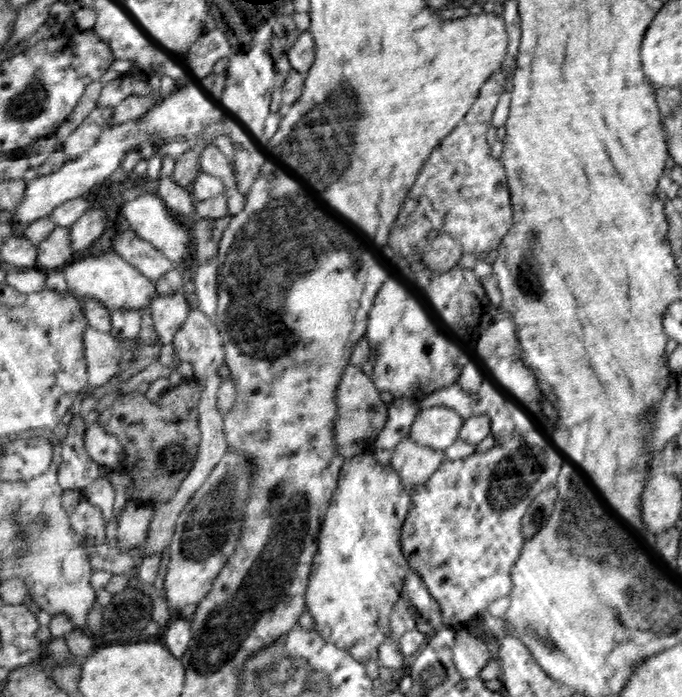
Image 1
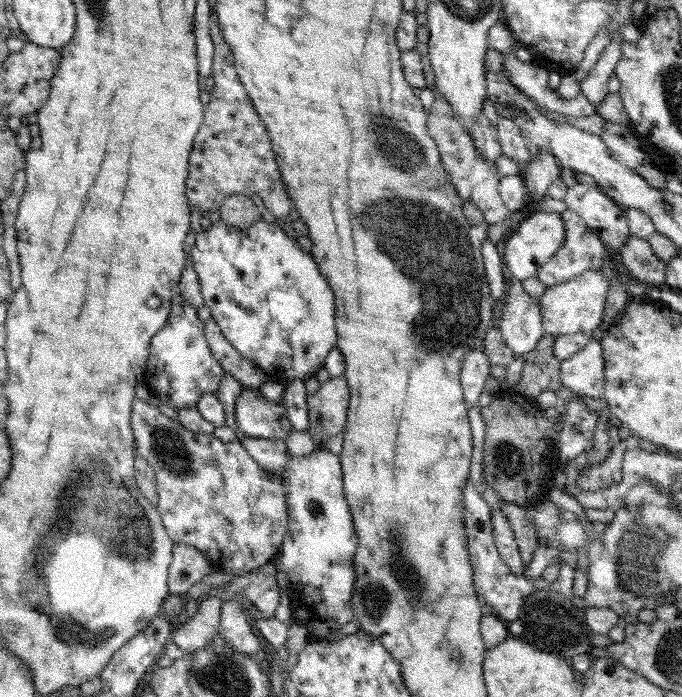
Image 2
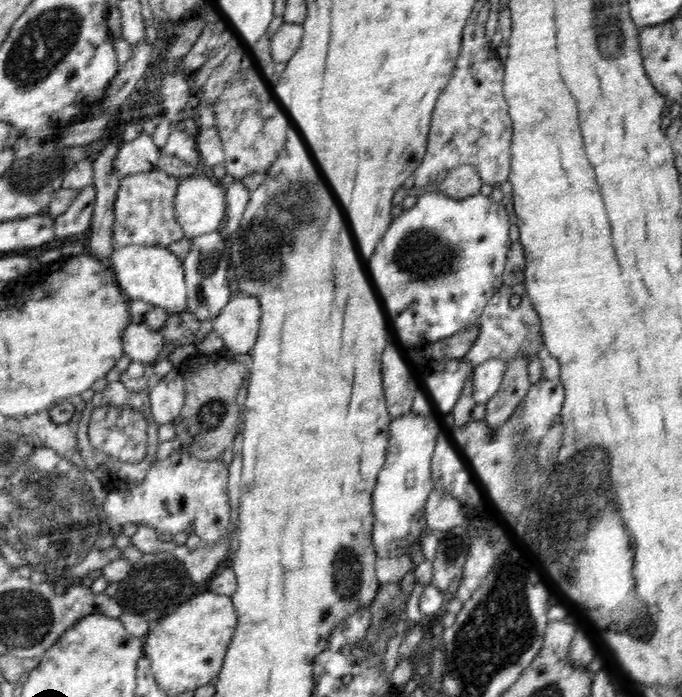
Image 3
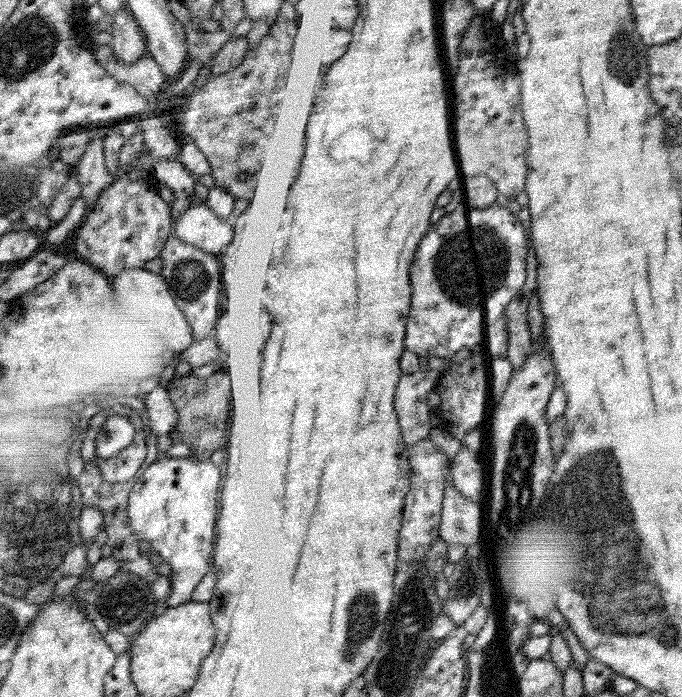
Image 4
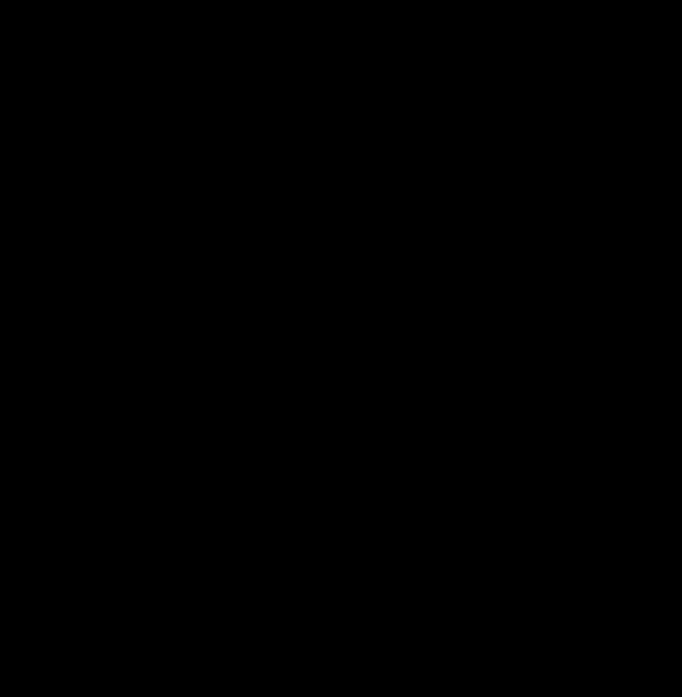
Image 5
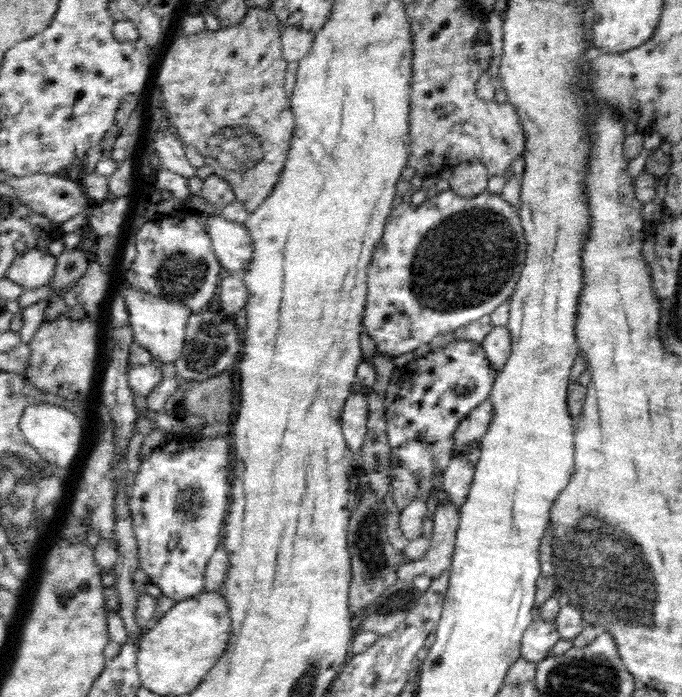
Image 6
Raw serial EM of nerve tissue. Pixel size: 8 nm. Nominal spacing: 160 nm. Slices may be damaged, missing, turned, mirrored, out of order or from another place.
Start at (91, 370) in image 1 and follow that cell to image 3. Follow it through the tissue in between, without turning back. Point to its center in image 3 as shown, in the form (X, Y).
(142, 345)

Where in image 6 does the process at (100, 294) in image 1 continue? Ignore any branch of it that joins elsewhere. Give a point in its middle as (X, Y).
(159, 324)

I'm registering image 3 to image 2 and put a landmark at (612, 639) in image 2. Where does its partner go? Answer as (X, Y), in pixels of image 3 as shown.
(98, 601)

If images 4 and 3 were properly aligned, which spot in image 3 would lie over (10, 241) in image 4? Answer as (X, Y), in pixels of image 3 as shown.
(21, 230)

